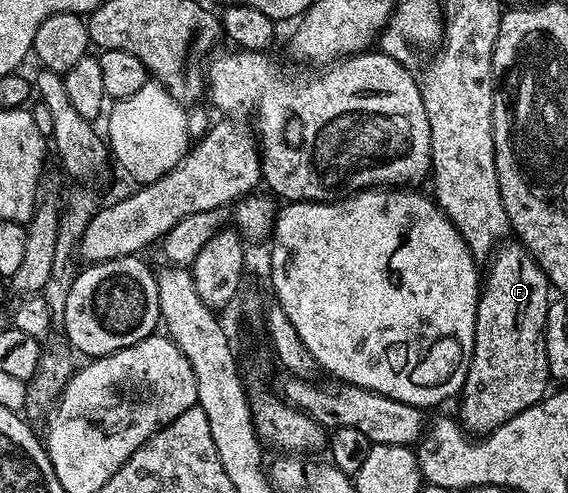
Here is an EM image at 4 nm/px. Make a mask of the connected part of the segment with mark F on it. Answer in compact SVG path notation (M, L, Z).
M518 242L501 245L489 266L476 307L470 369L458 402L461 427L474 436L488 435L543 400L552 380L547 343L548 307L552 301L548 276Z

